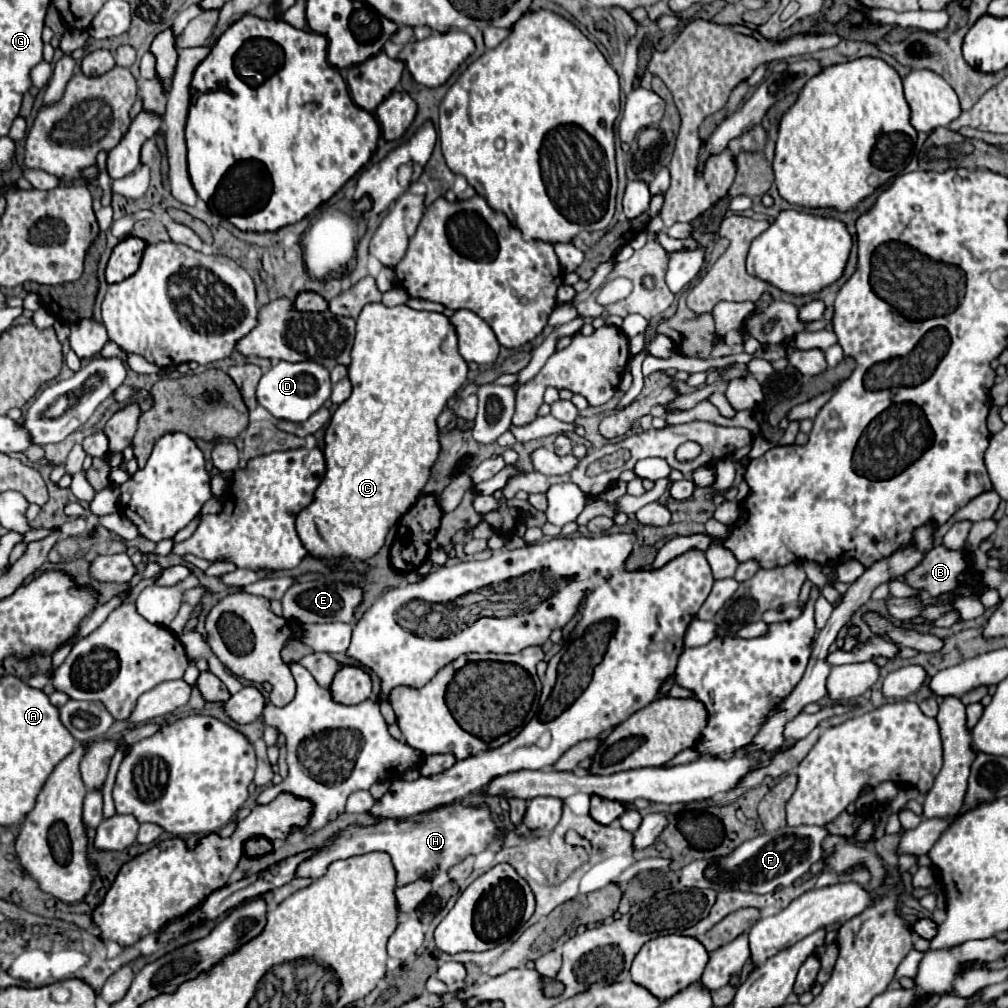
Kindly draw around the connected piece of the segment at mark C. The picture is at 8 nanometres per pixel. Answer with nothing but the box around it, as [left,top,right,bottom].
[297,304,467,560]

